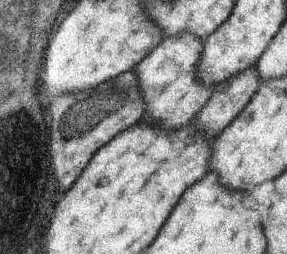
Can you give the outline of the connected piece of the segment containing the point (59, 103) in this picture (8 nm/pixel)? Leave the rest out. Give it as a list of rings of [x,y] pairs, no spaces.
[[[136,69],[125,71],[117,78],[102,82],[92,89],[62,94],[52,99],[54,107],[50,107],[52,111],[50,151],[53,155],[54,173],[58,175],[58,183],[62,185],[64,193],[84,173],[85,167],[96,157],[102,146],[108,145],[122,132],[138,125],[146,118],[147,103],[143,98],[139,75],[135,71]]]

